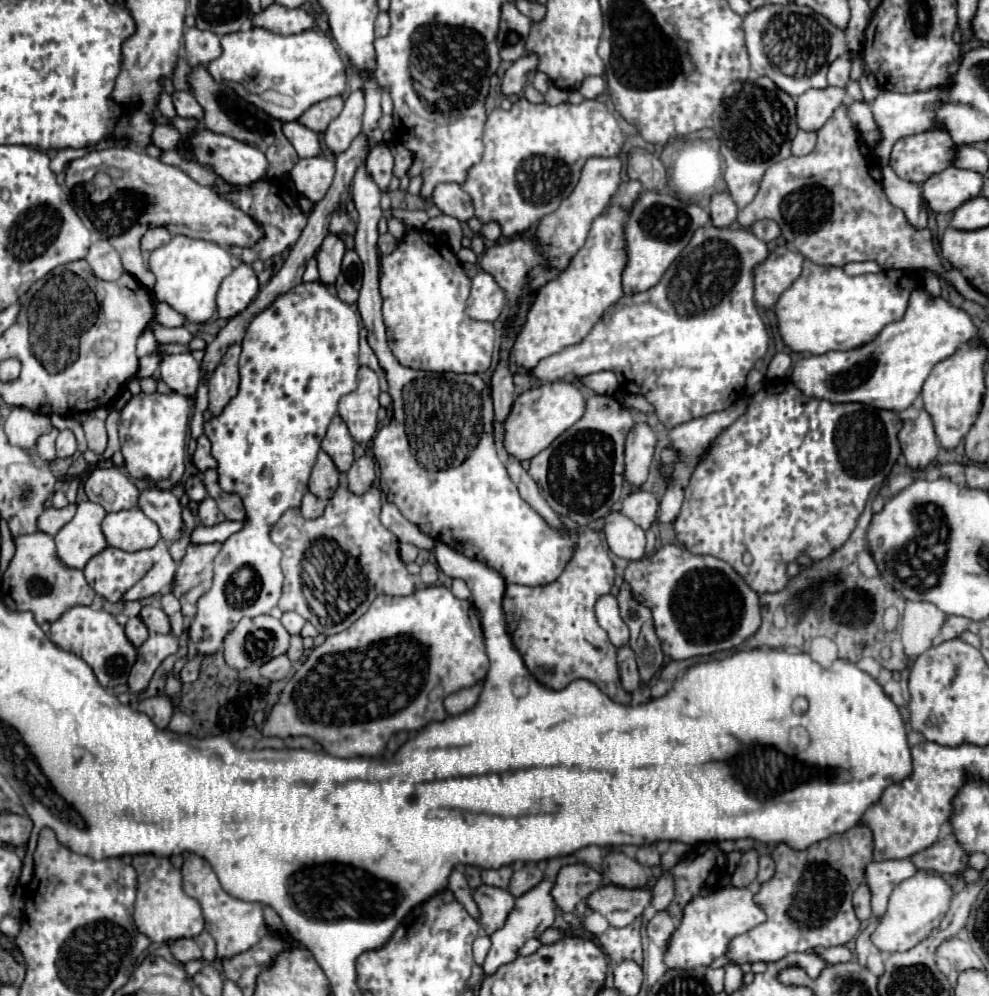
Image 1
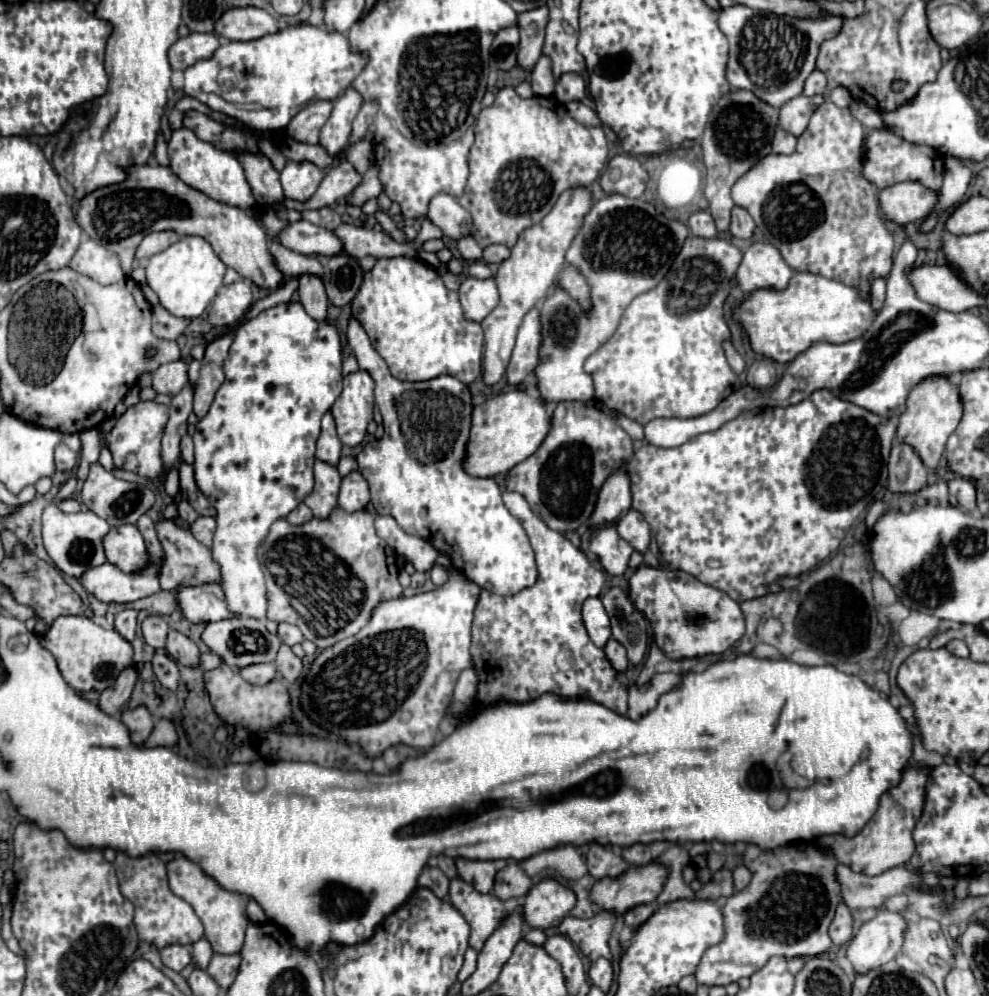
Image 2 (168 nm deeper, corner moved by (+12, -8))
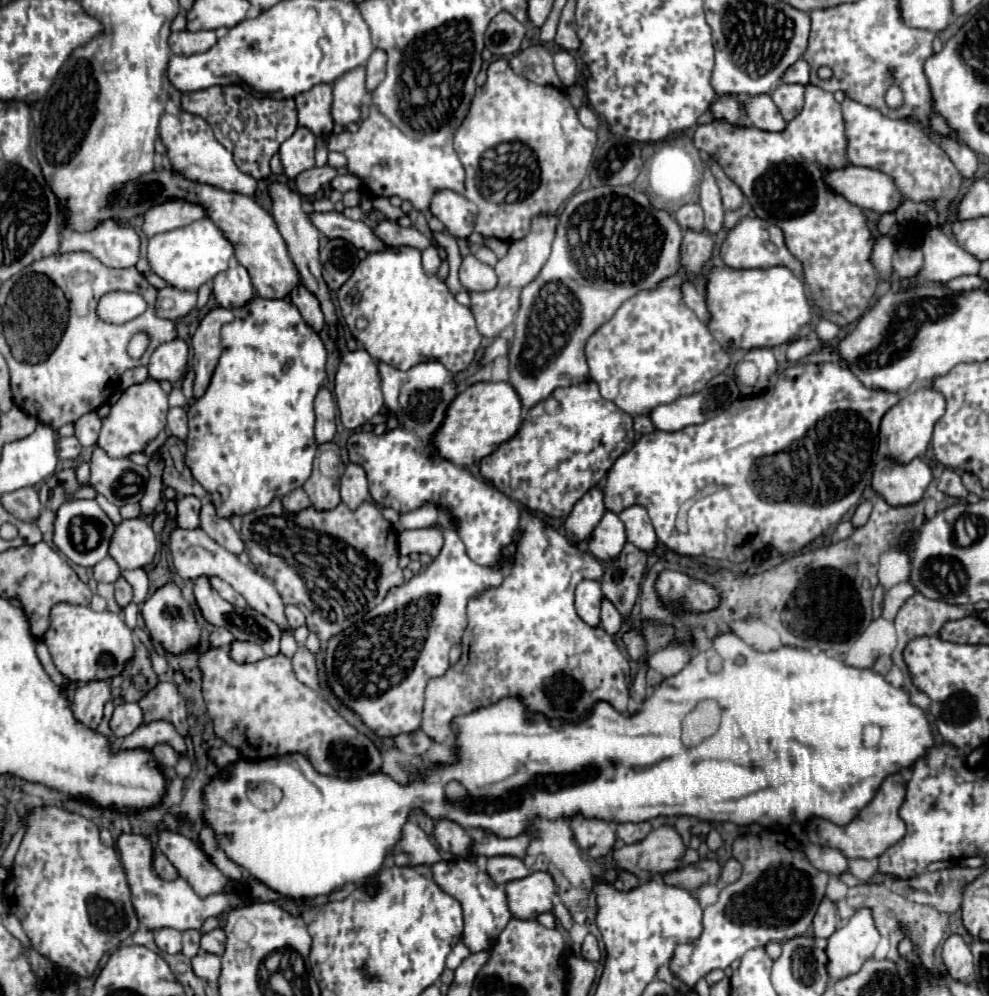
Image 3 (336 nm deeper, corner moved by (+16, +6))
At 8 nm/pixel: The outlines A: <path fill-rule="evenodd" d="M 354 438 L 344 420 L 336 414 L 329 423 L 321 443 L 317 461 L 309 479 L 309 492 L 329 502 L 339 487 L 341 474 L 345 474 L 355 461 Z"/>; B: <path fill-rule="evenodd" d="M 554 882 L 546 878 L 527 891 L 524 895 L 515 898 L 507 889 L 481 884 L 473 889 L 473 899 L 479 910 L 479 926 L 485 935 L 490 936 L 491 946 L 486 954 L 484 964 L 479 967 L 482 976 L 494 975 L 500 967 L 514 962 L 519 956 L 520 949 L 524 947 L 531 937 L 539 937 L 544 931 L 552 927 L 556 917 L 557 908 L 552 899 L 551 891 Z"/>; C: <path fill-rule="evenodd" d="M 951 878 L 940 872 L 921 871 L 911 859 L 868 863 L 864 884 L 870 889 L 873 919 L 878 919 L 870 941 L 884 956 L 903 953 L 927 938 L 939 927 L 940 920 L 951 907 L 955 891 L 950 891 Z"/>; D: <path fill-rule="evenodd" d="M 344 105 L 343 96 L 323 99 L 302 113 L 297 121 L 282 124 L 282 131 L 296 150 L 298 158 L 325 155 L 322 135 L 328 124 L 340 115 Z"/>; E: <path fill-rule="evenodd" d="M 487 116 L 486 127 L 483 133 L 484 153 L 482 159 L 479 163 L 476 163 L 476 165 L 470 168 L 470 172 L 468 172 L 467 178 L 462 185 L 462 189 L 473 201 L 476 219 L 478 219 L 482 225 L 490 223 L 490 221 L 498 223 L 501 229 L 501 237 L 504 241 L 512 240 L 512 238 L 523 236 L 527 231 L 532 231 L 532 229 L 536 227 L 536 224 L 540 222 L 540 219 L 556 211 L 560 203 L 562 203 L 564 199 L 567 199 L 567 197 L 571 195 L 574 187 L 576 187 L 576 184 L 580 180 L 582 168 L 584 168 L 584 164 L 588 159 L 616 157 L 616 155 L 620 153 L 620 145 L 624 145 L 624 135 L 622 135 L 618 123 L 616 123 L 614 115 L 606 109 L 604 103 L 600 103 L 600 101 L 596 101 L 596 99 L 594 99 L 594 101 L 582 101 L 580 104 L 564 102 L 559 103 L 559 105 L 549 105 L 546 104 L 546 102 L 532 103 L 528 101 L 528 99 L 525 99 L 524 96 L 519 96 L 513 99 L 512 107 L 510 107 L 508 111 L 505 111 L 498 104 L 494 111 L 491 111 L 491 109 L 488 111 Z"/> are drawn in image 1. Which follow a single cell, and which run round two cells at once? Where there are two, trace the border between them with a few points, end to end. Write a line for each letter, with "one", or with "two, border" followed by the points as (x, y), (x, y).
A: two, border (321, 450), (330, 457), (341, 473)
B: two, border (515, 898), (505, 923), (491, 936)
C: two, border (919, 871), (902, 880), (892, 890), (885, 911), (878, 919)
D: two, border (297, 121), (309, 128), (321, 135)
E: one

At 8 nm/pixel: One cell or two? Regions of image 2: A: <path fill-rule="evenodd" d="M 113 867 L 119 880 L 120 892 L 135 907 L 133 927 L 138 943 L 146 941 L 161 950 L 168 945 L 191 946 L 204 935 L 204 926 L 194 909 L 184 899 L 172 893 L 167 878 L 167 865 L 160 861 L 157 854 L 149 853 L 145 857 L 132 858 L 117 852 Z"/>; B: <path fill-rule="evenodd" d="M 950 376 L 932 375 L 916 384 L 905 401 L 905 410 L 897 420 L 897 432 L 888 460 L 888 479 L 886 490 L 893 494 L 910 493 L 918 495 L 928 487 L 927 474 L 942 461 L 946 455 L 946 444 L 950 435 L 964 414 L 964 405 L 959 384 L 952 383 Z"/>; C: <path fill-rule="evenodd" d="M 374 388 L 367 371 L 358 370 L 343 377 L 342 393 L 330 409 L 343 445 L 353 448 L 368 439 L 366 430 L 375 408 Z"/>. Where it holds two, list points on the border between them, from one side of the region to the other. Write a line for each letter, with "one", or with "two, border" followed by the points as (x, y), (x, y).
A: one
B: two, border (896, 441), (909, 443), (928, 471)
C: one

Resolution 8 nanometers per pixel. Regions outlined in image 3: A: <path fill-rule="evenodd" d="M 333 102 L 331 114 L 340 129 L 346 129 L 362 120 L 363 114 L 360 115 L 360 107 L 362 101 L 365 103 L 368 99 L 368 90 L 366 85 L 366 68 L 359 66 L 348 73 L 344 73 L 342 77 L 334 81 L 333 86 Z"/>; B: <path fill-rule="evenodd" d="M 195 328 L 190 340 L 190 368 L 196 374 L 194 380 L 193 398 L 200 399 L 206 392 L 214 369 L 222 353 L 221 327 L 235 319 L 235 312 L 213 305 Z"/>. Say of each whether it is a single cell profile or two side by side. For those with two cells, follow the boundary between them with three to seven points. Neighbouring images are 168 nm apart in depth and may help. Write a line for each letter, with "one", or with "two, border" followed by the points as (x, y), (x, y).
A: one
B: one

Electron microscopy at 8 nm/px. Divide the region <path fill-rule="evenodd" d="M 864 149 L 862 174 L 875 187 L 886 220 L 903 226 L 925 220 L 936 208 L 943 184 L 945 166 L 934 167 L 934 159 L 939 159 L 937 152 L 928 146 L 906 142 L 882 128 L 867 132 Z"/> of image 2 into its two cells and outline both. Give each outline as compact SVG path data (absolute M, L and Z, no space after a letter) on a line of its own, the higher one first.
M873 129L867 132L864 142L865 158L863 162L864 177L872 183L876 191L892 187L905 181L919 181L936 191L942 188L945 166L934 167L934 159L939 159L937 152L928 146L906 142L886 130Z
M905 181L877 191L886 220L906 225L925 220L940 200L940 192L919 181Z

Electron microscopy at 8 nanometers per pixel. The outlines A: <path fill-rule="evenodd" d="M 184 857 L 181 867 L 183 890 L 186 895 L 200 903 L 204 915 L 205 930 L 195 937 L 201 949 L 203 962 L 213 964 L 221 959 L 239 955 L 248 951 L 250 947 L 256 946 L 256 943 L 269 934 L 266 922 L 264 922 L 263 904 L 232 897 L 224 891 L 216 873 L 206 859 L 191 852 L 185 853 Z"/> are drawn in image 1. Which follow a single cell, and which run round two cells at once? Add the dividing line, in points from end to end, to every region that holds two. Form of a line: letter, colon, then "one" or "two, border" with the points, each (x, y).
A: two, border (205, 929), (215, 942), (216, 958), (218, 960)

